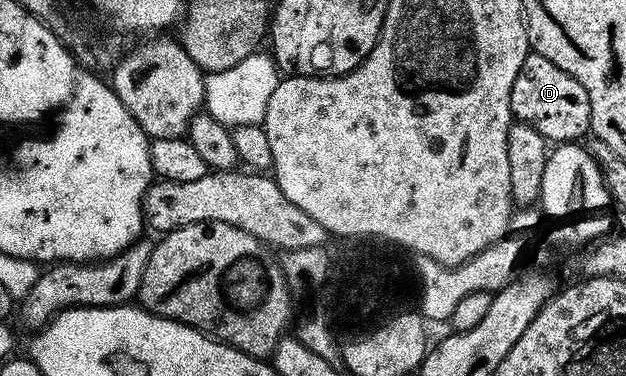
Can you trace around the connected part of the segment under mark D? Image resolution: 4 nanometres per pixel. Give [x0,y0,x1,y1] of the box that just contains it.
[511,52,592,144]

